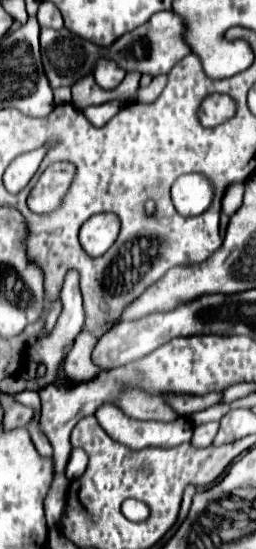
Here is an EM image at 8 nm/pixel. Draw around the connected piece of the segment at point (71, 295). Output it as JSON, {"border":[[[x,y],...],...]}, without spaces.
{"border":[[[68,269],[60,297],[62,297],[62,313],[58,317],[54,331],[46,339],[36,341],[34,345],[28,347],[28,359],[44,363],[48,367],[46,377],[30,385],[30,389],[36,389],[36,391],[38,391],[38,385],[44,387],[48,383],[54,383],[56,365],[60,365],[60,359],[64,357],[70,343],[76,339],[76,335],[80,333],[84,325],[84,307],[82,307],[76,269]]]}

